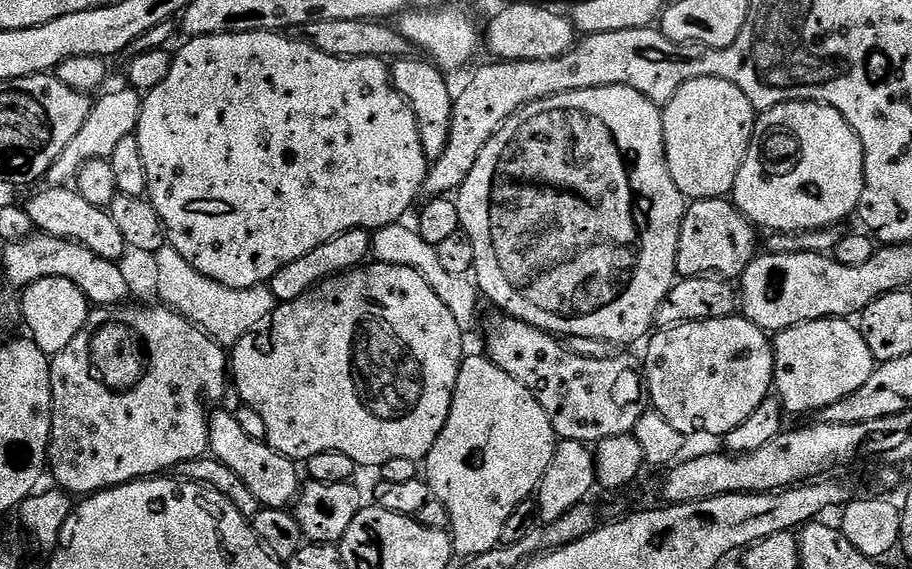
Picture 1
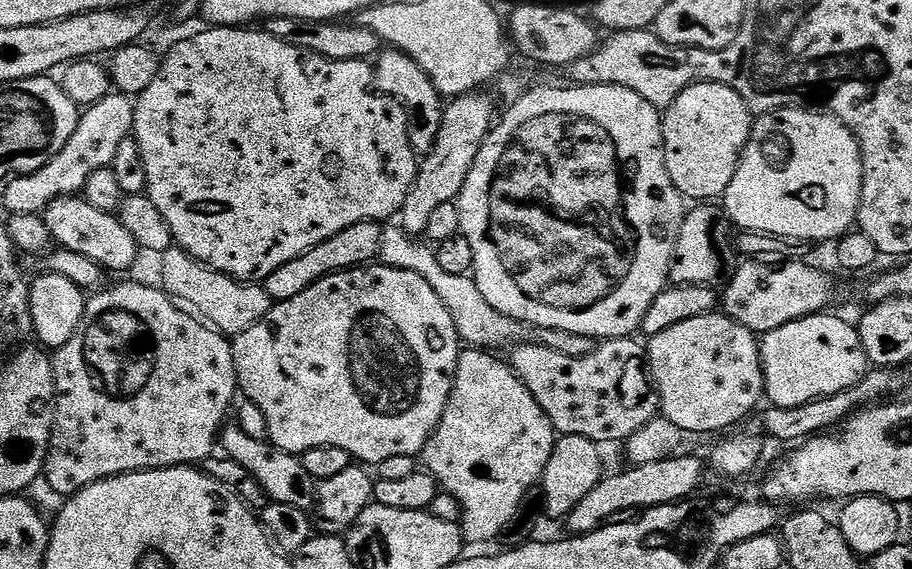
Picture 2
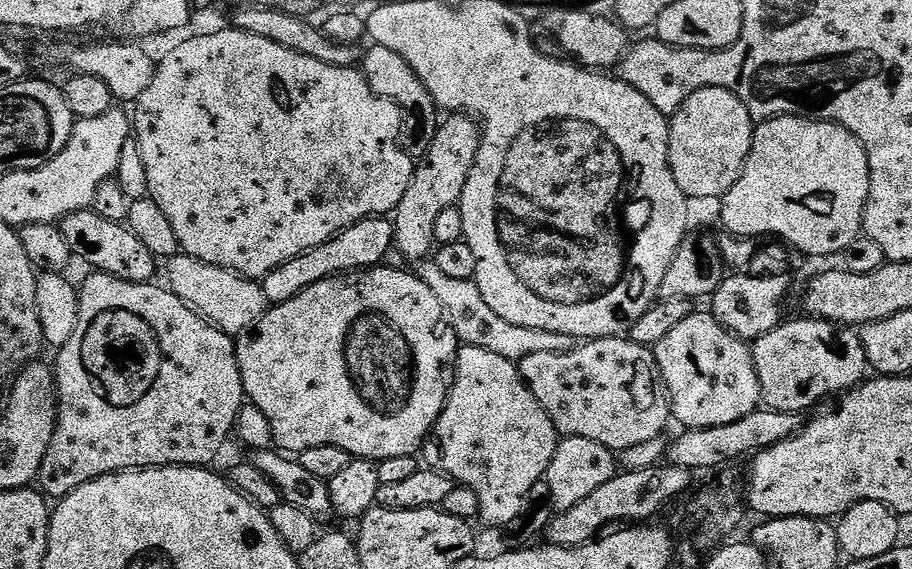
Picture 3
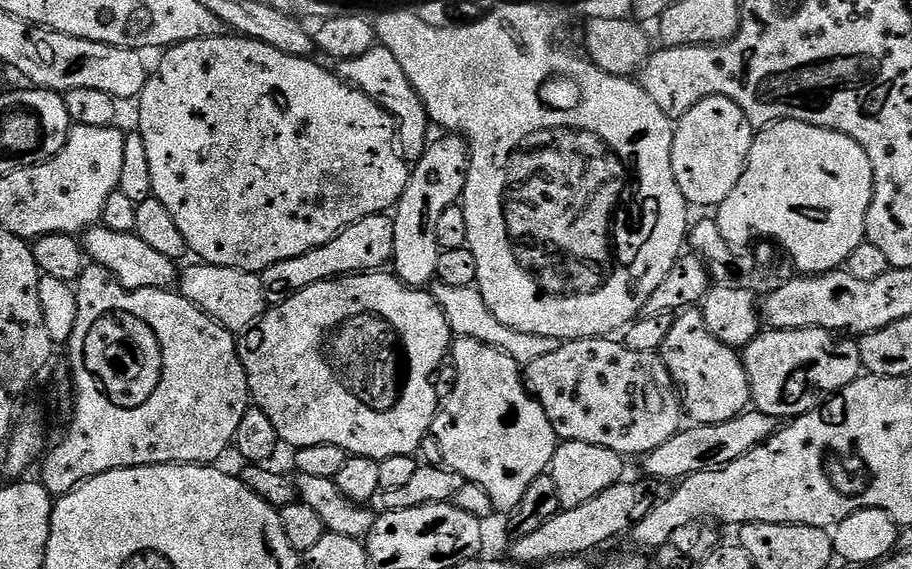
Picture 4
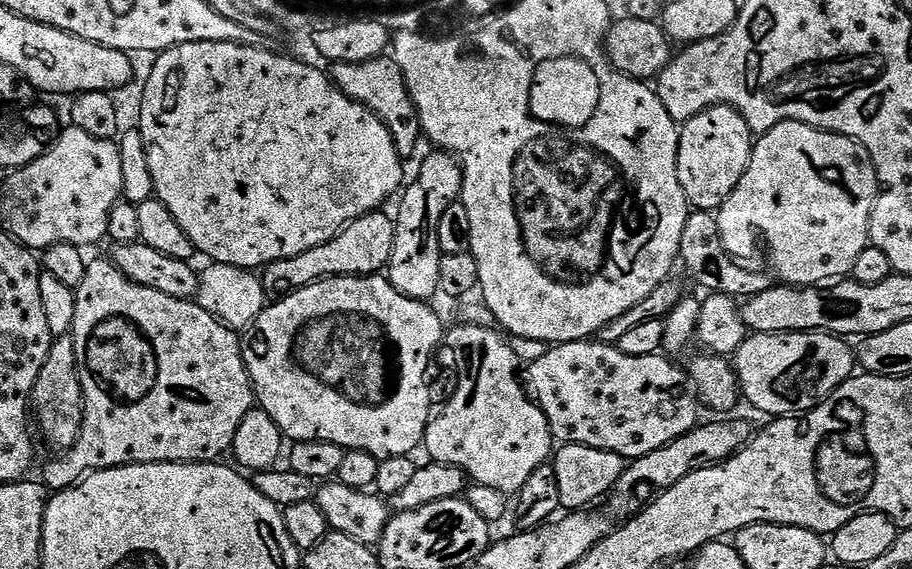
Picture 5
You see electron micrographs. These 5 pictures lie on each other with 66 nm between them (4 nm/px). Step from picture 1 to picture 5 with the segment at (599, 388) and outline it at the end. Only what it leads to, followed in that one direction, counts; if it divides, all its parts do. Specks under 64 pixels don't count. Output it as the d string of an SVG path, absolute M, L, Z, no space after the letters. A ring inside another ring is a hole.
M592 338L572 340L569 344L549 347L538 362L527 365L522 383L528 395L544 411L553 441L561 445L581 444L610 450L631 462L650 454L650 450L658 450L674 442L674 438L682 438L682 434L701 423L702 405L687 371L667 359L671 360L664 354L634 358L630 354L622 354L619 346L601 344Z

